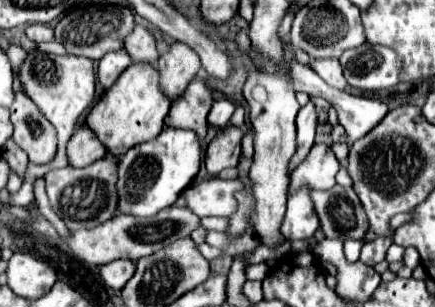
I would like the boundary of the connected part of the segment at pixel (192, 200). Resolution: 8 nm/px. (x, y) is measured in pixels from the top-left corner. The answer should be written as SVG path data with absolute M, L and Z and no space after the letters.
M211 178L201 184L193 184L185 190L187 208L191 208L197 216L229 216L237 210L237 190L241 190L243 182L235 180L221 180Z

